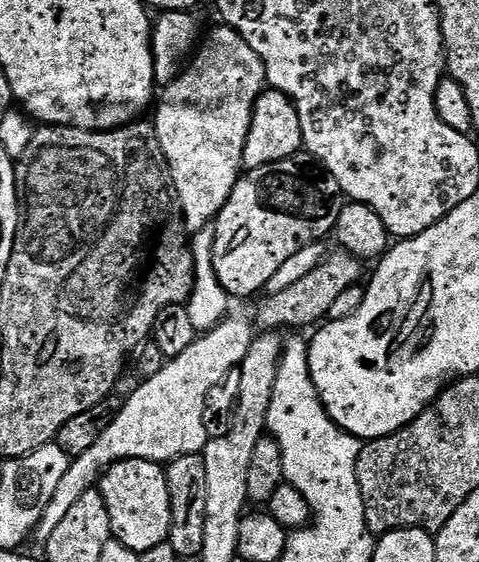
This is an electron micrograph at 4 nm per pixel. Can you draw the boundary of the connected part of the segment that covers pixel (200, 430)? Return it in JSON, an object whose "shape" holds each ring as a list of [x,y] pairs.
{"shape":[[[229,318],[222,320],[227,322],[208,331],[203,338],[202,335],[195,337],[194,343],[184,348],[180,356],[169,359],[160,372],[149,375],[150,394],[132,395],[130,403],[111,417],[100,440],[96,440],[88,452],[71,461],[68,472],[64,472],[60,484],[56,484],[56,492],[52,492],[52,500],[48,500],[48,508],[44,508],[42,518],[34,529],[33,541],[44,544],[60,520],[64,520],[68,508],[72,508],[84,492],[95,489],[100,482],[100,472],[109,470],[116,463],[126,458],[139,458],[165,464],[185,454],[201,454],[206,449],[208,433],[206,422],[202,419],[206,414],[206,397],[230,373],[235,373],[256,337],[253,325],[250,327],[238,318]]]}

